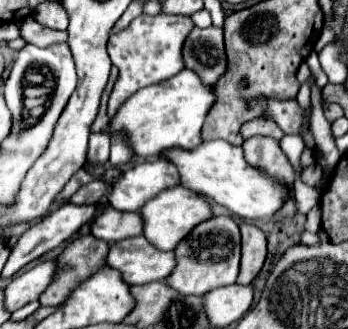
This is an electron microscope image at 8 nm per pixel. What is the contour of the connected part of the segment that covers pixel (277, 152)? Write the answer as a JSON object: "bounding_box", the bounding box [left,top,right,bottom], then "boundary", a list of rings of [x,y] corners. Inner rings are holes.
{"bounding_box":[242,135,294,187],"boundary":[[[256,135],[256,137],[246,139],[242,149],[244,149],[244,157],[250,165],[266,169],[268,173],[272,173],[280,181],[286,181],[288,187],[292,187],[294,171],[292,171],[292,165],[286,159],[286,155],[282,153],[280,143],[276,139]]]}

